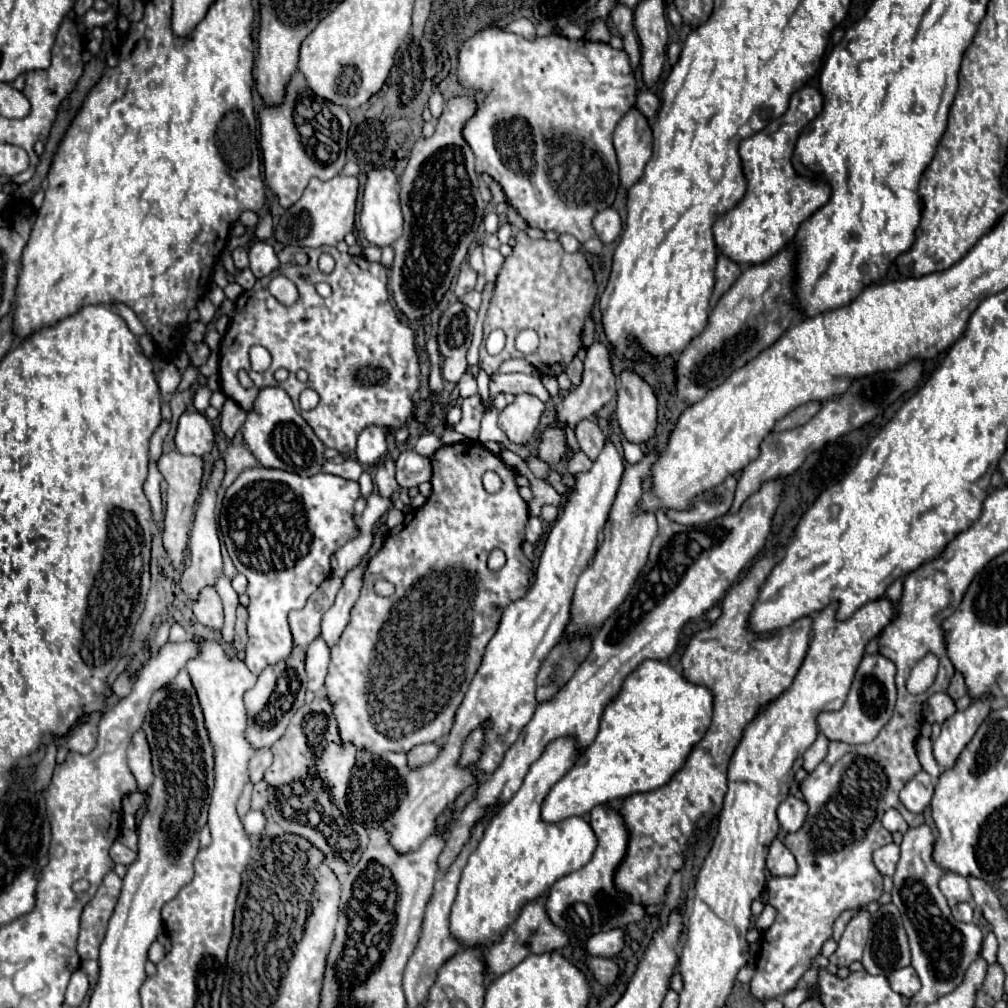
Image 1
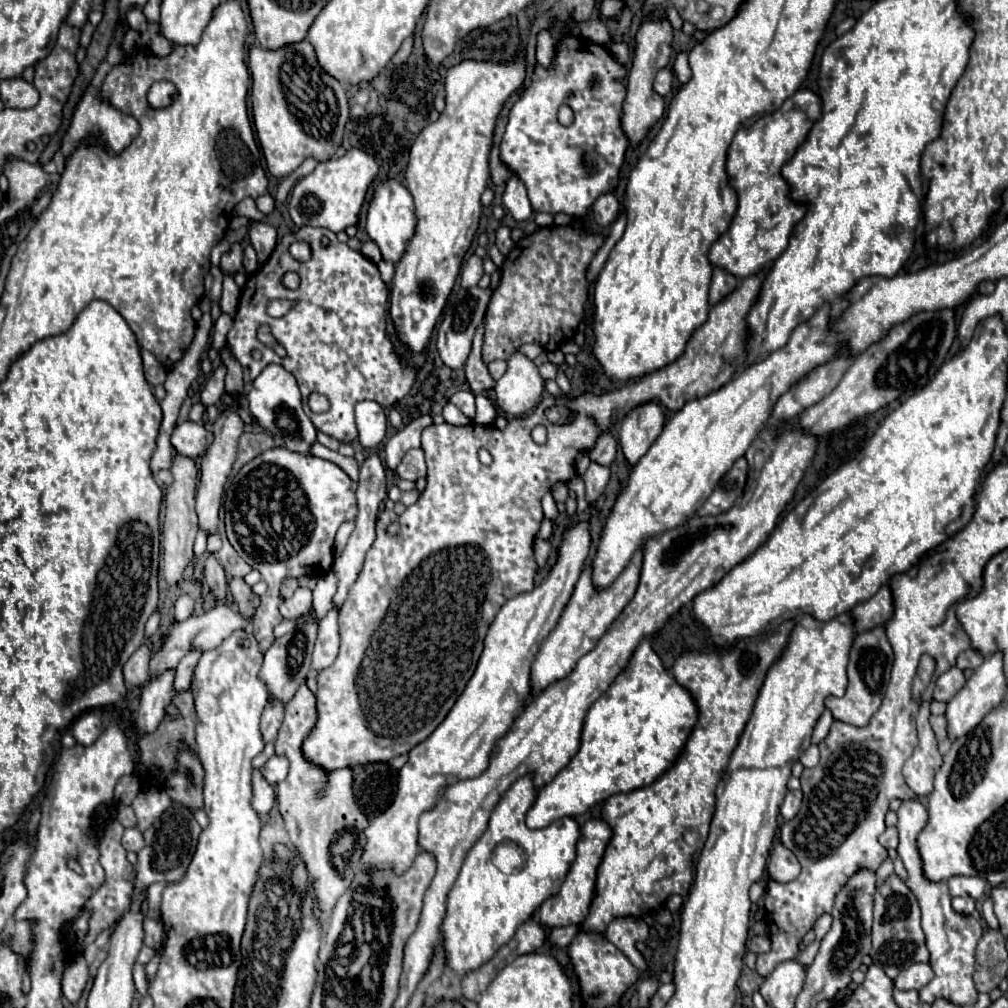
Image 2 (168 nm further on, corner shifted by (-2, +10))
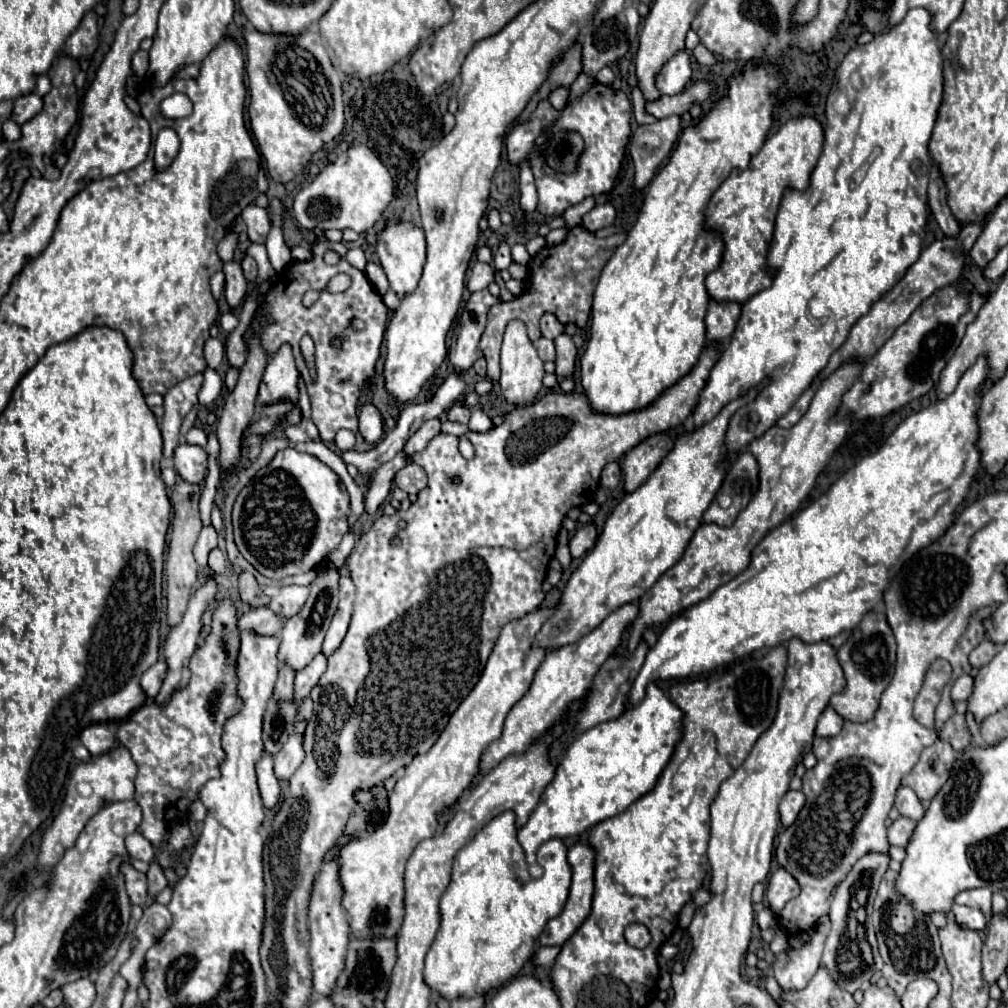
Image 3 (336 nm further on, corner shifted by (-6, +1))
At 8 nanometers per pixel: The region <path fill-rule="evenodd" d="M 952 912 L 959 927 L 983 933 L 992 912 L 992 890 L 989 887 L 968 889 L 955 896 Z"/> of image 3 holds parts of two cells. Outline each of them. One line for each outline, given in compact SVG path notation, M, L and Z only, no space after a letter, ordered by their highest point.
M989 887L961 891L955 896L954 904L980 909L986 919L994 915L992 912L992 890Z
M953 904L952 912L955 923L958 923L959 927L974 929L980 933L985 932L988 919L986 919L980 909L967 907L966 905Z

